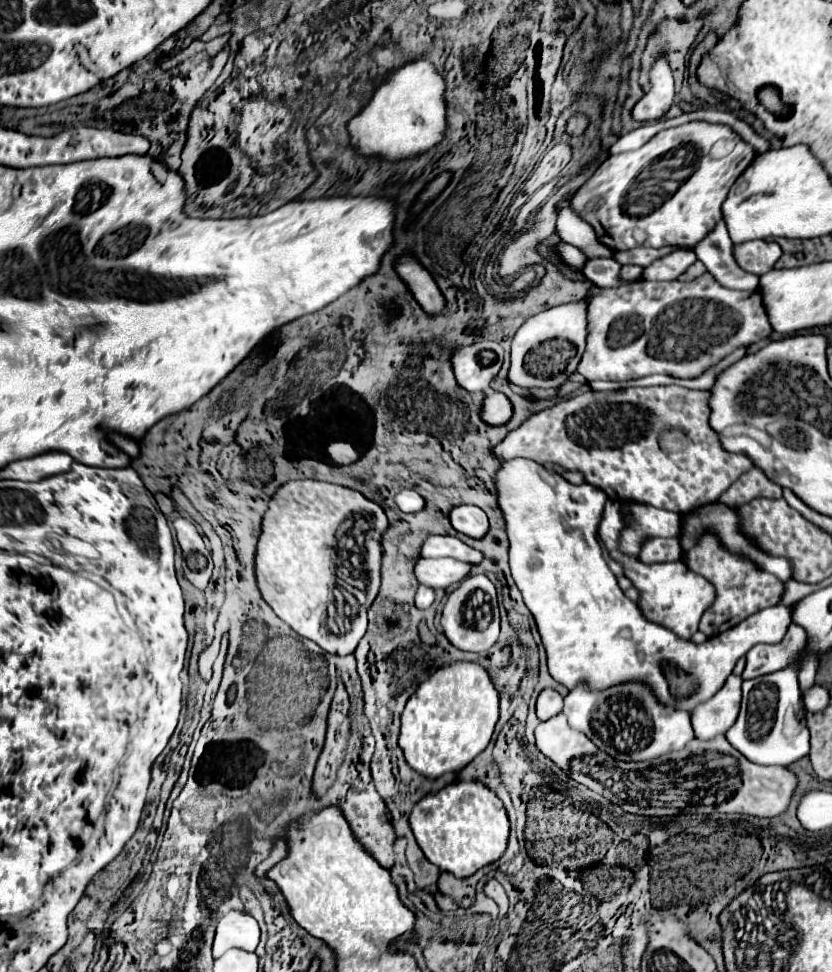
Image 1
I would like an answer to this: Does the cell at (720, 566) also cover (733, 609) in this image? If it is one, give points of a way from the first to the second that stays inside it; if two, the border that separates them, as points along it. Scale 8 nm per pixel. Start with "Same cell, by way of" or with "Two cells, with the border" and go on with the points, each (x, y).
Same cell, by way of (725, 595), (735, 607)

